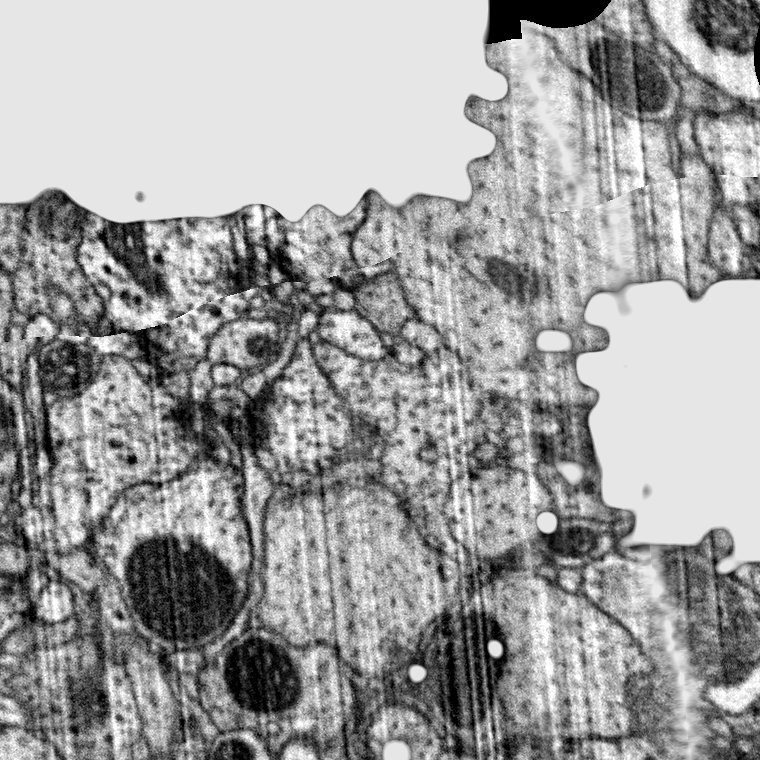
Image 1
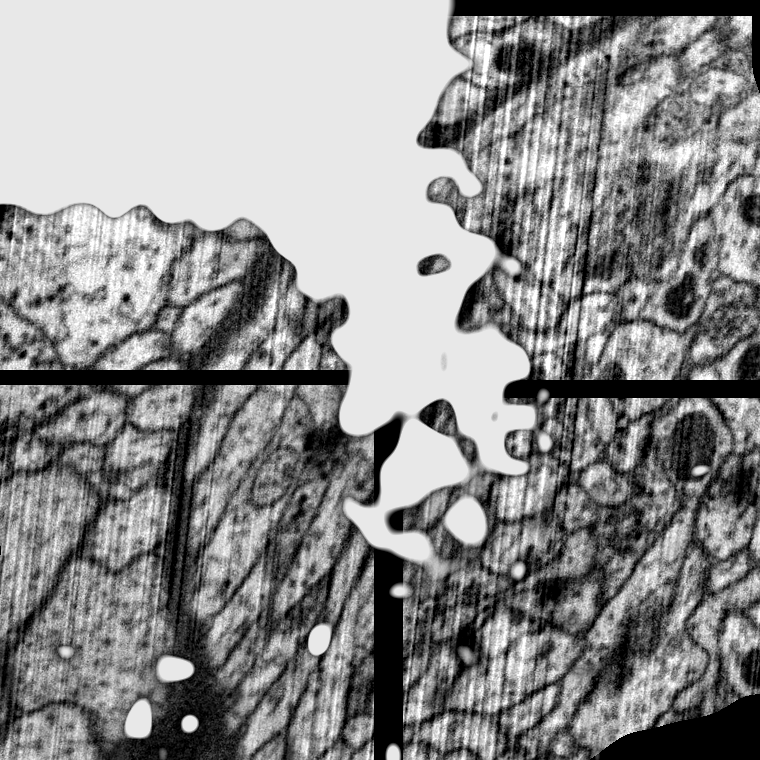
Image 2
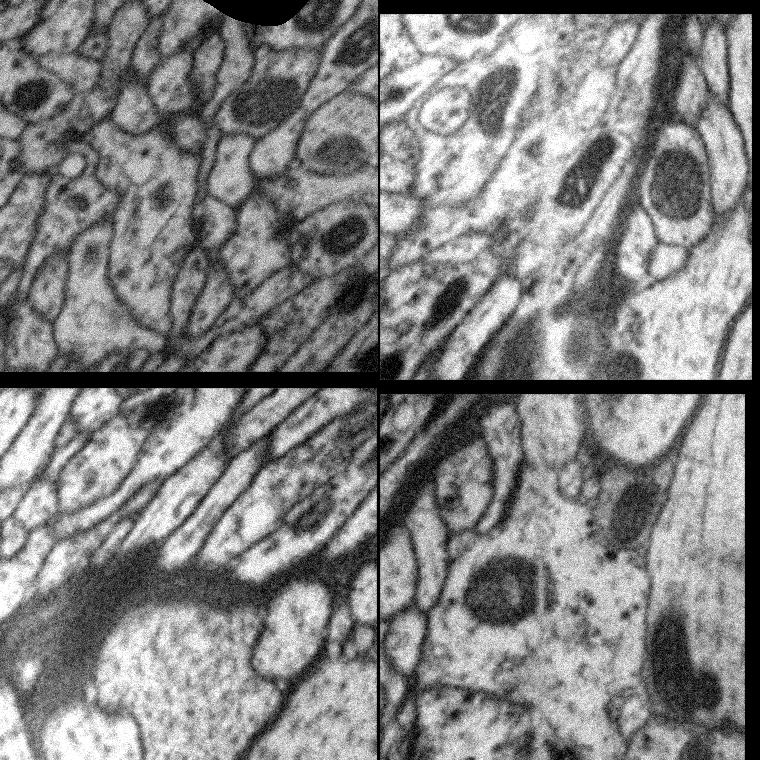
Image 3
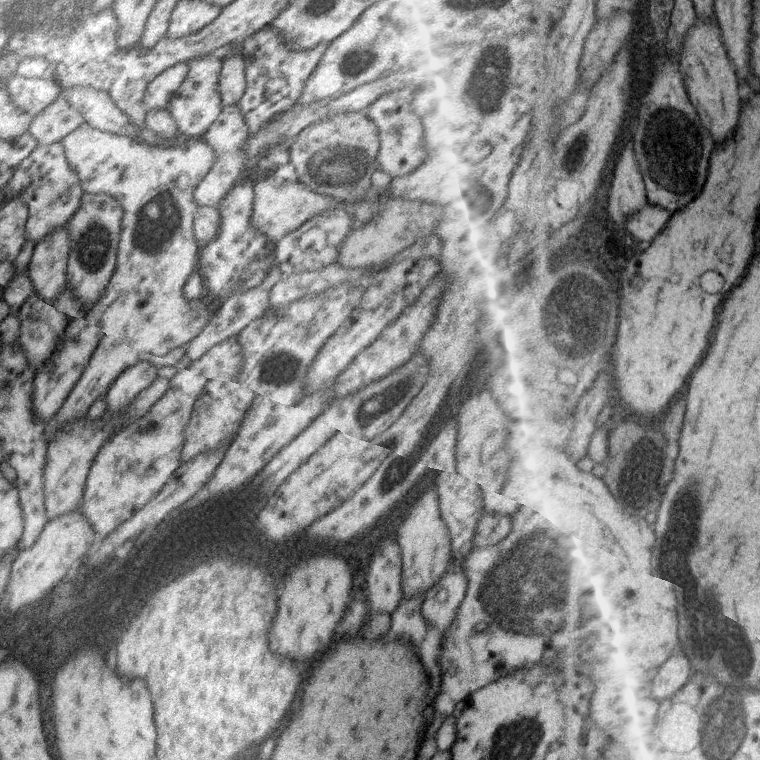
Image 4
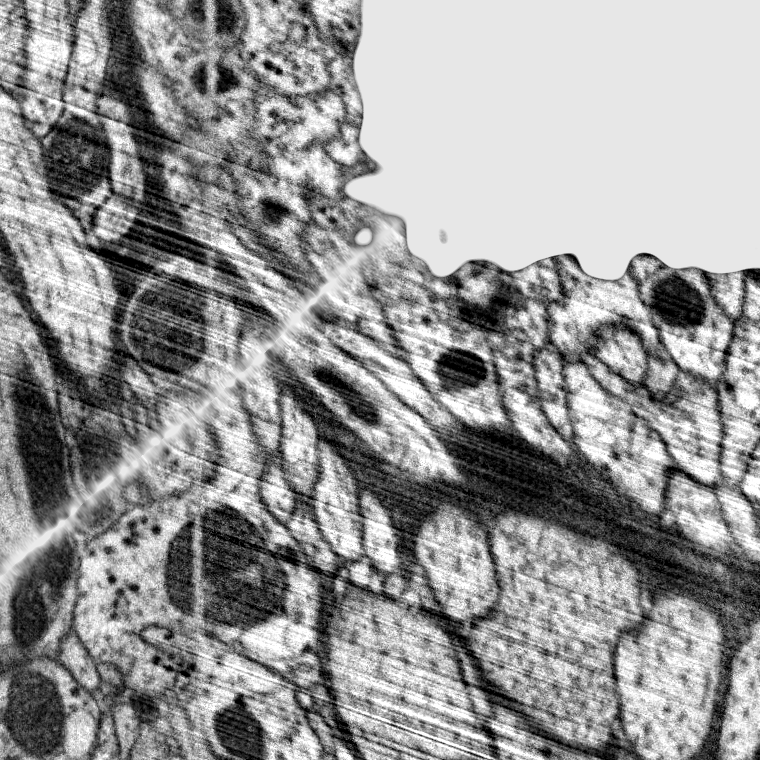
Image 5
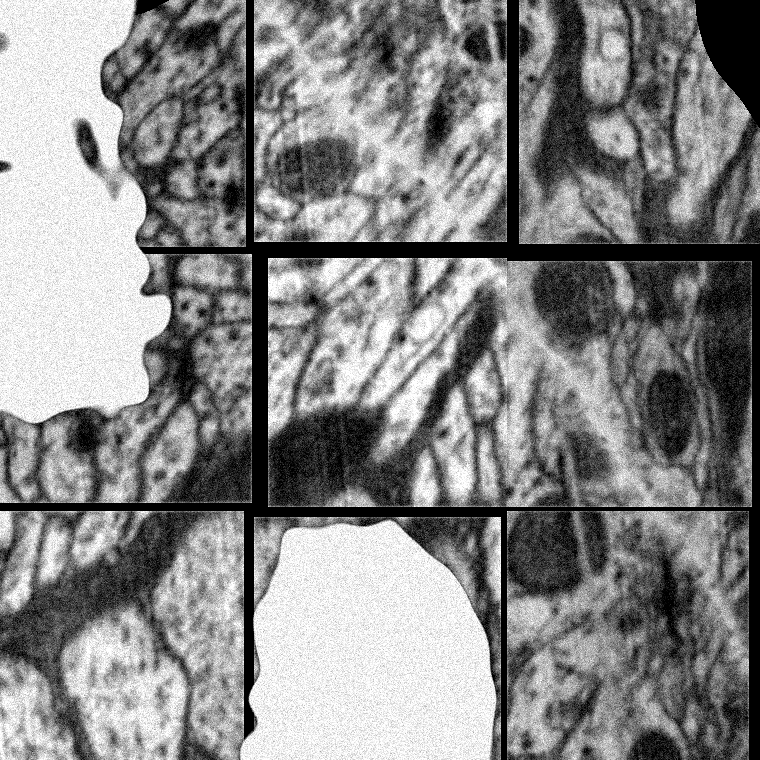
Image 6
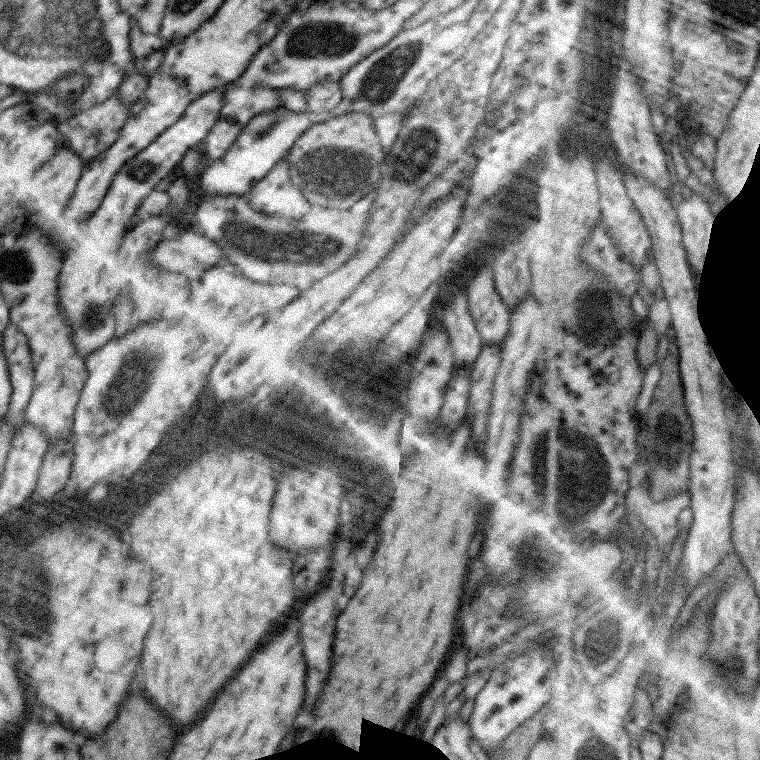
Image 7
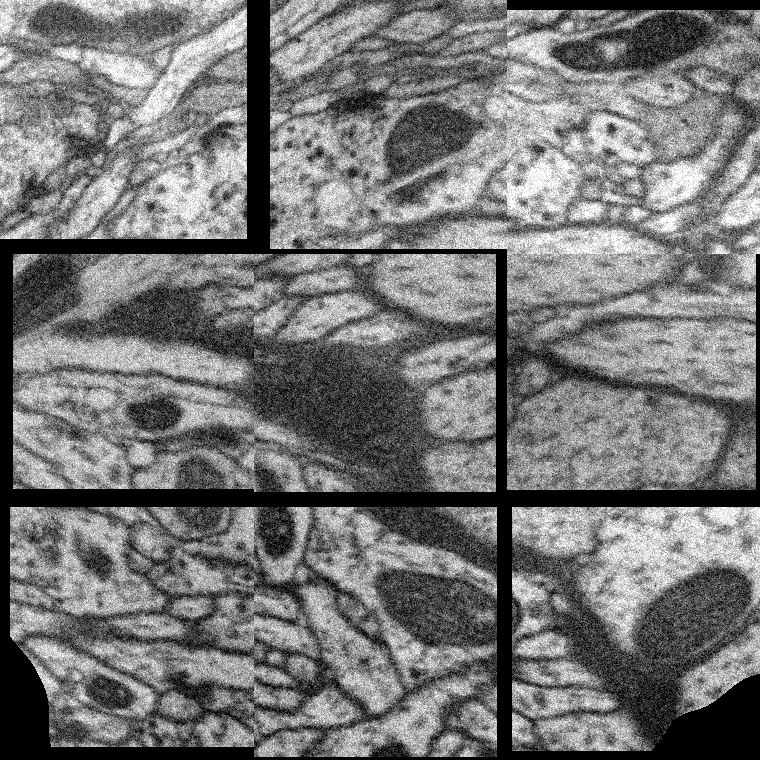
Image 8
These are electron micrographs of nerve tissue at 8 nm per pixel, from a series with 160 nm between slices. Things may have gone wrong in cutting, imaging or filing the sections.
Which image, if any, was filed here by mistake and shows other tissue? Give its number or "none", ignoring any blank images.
1

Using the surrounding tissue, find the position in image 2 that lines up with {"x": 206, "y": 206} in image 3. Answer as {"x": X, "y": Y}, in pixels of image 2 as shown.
{"x": 603, "y": 524}

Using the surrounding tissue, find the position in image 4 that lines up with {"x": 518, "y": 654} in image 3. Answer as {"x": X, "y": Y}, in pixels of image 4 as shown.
{"x": 548, "y": 656}

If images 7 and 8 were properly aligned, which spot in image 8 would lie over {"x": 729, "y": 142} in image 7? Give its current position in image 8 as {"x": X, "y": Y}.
{"x": 33, "y": 132}

